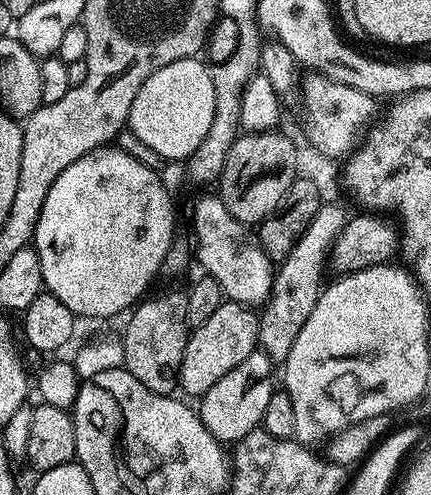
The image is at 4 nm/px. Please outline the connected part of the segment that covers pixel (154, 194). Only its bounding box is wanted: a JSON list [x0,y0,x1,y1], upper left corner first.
[33,146,177,320]

